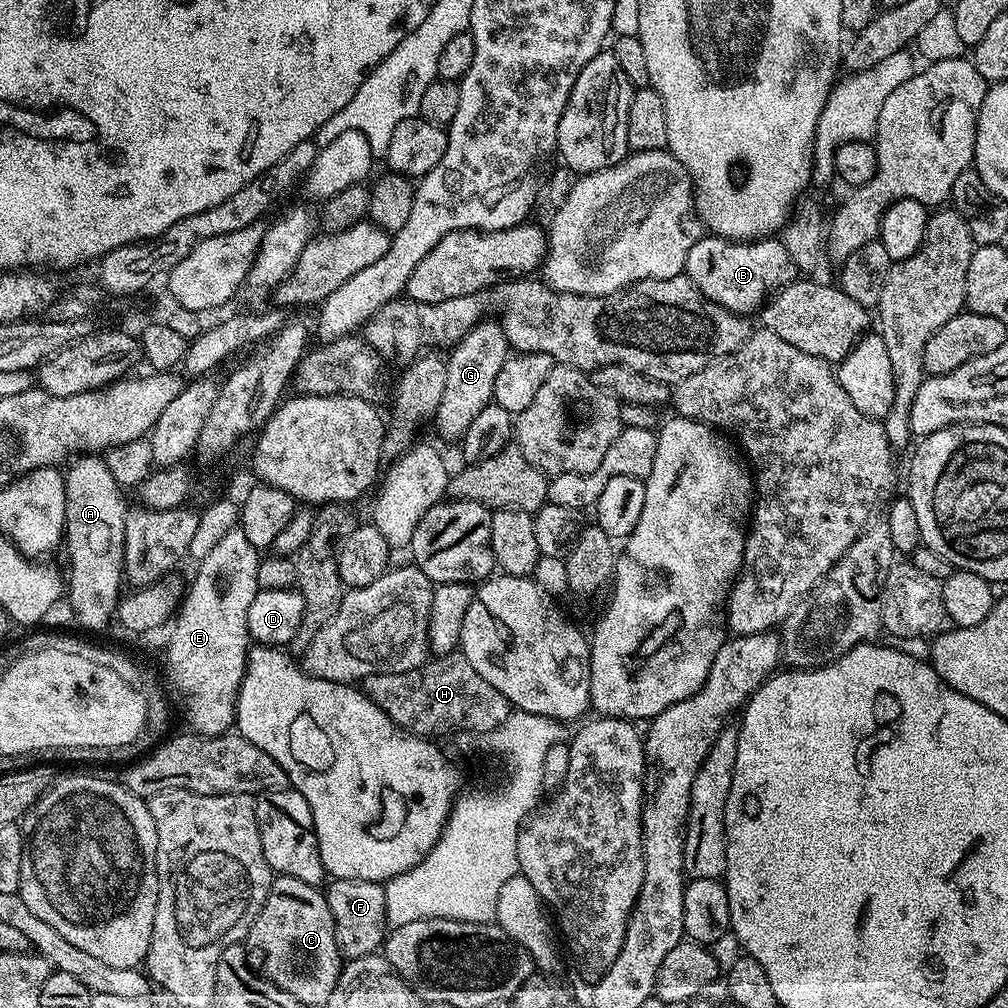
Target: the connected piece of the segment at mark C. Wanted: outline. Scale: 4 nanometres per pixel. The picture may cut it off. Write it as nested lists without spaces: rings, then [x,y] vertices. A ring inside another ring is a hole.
[[[277,875],[273,879],[266,902],[248,931],[246,948],[251,968],[257,969],[260,975],[274,982],[274,986],[286,990],[286,994],[298,998],[298,1002],[305,1006],[319,1006],[326,994],[334,990],[342,971],[342,957],[336,951],[334,918],[330,914],[327,895],[319,887],[298,882],[298,878]]]

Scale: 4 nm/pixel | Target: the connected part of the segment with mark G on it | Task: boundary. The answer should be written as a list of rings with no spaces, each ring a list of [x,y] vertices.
[[[491,318],[475,324],[456,345],[452,346],[446,358],[445,389],[434,417],[436,430],[444,439],[453,443],[463,439],[464,432],[473,422],[475,415],[491,403],[494,378],[498,376],[503,362],[509,355],[510,349],[504,328],[499,321]]]

